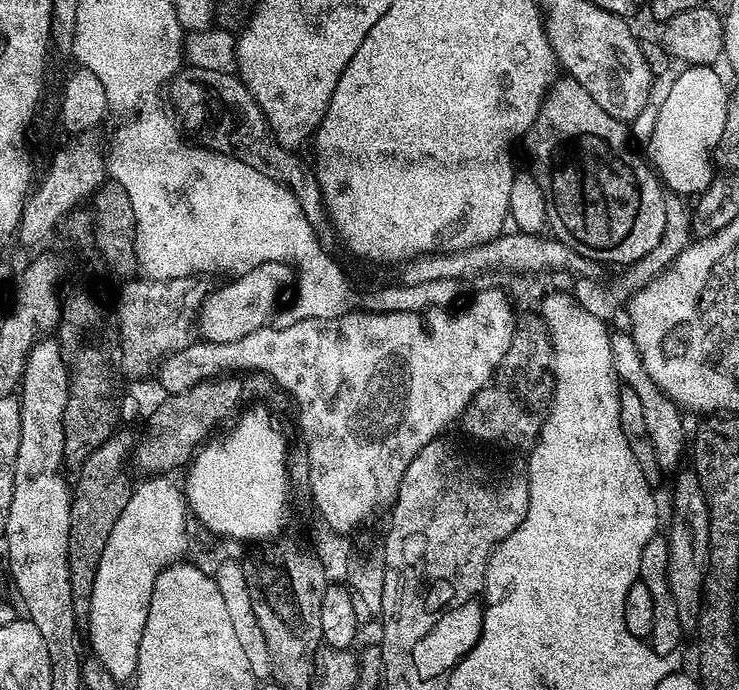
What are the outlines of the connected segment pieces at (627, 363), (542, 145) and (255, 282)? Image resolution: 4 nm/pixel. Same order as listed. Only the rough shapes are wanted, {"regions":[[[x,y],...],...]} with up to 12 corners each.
{"regions":[[[627,331],[610,335],[621,385],[634,390],[661,469],[685,463],[681,409],[650,378]],[[560,78],[526,143],[555,239],[601,266],[658,246],[666,189]],[[262,262],[200,309],[207,343],[269,327],[294,269]]]}

